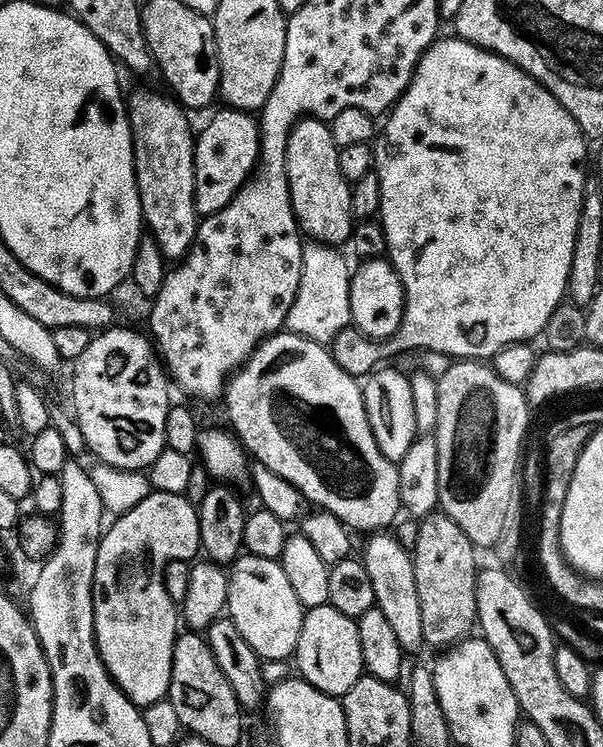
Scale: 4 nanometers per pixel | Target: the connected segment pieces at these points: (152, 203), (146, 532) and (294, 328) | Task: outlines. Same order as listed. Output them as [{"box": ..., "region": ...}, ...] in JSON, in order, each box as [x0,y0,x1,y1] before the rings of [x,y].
[{"box":[126,90,196,262],"region":[[[148,90],[129,97],[126,107],[132,127],[132,145],[136,159],[136,185],[144,211],[144,223],[165,261],[179,262],[188,255],[196,237],[196,141],[194,128],[188,125],[185,109]]]},{"box":[93,491,201,708],"region":[[[151,491],[150,496],[144,500],[139,499],[134,510],[124,512],[118,519],[120,519],[113,527],[112,525],[105,531],[100,539],[100,546],[98,550],[98,561],[95,562],[95,586],[93,588],[93,600],[95,602],[95,636],[96,645],[99,647],[99,654],[106,666],[108,673],[111,674],[112,680],[118,687],[126,693],[128,700],[133,705],[139,708],[147,708],[160,701],[164,702],[168,697],[170,682],[172,681],[173,670],[173,650],[176,645],[176,639],[180,635],[180,612],[177,603],[174,602],[170,594],[165,588],[165,568],[174,561],[195,561],[201,553],[201,526],[200,515],[197,505],[188,500],[189,497],[183,494],[164,493],[158,491]]]},{"box":[286,243,353,346],"region":[[[305,243],[302,282],[298,286],[298,298],[294,298],[286,325],[287,331],[296,336],[304,336],[325,346],[331,345],[337,336],[349,331],[352,324],[350,294],[353,269],[348,268],[348,260],[340,252],[343,251],[331,244]]]}]

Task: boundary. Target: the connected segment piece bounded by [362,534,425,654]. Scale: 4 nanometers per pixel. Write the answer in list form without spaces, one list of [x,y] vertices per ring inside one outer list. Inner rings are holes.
[[[376,534],[364,548],[362,563],[367,570],[370,582],[373,583],[375,607],[386,614],[398,642],[404,647],[405,653],[412,654],[425,647],[424,631],[422,630],[422,602],[418,602],[418,582],[414,578],[413,553],[408,552],[395,540],[392,534]]]

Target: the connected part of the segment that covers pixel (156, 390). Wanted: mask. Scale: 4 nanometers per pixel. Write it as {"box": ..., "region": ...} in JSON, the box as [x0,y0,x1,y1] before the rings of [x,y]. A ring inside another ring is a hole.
{"box":[72,326,174,474],"region":[[[120,326],[101,331],[80,359],[75,361],[76,373],[72,376],[72,400],[76,403],[76,420],[80,423],[80,432],[84,435],[89,450],[97,456],[95,459],[99,463],[126,470],[129,474],[150,469],[168,448],[167,416],[174,407],[174,400],[168,393],[170,380],[166,369],[154,351],[153,341],[147,335],[144,336]]]}

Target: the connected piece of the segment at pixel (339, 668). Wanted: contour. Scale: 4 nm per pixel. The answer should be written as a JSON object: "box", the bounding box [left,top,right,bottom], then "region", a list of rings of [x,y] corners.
{"box":[294,602,365,698],"region":[[[322,602],[317,608],[309,607],[304,614],[294,664],[300,667],[299,675],[310,686],[327,696],[343,698],[355,684],[361,683],[365,675],[357,621],[340,613],[328,602]]]}

